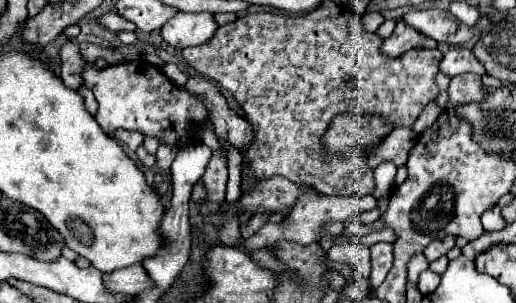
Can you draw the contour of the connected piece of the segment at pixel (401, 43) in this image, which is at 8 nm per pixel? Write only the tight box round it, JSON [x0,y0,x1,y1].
[384,19,436,57]

